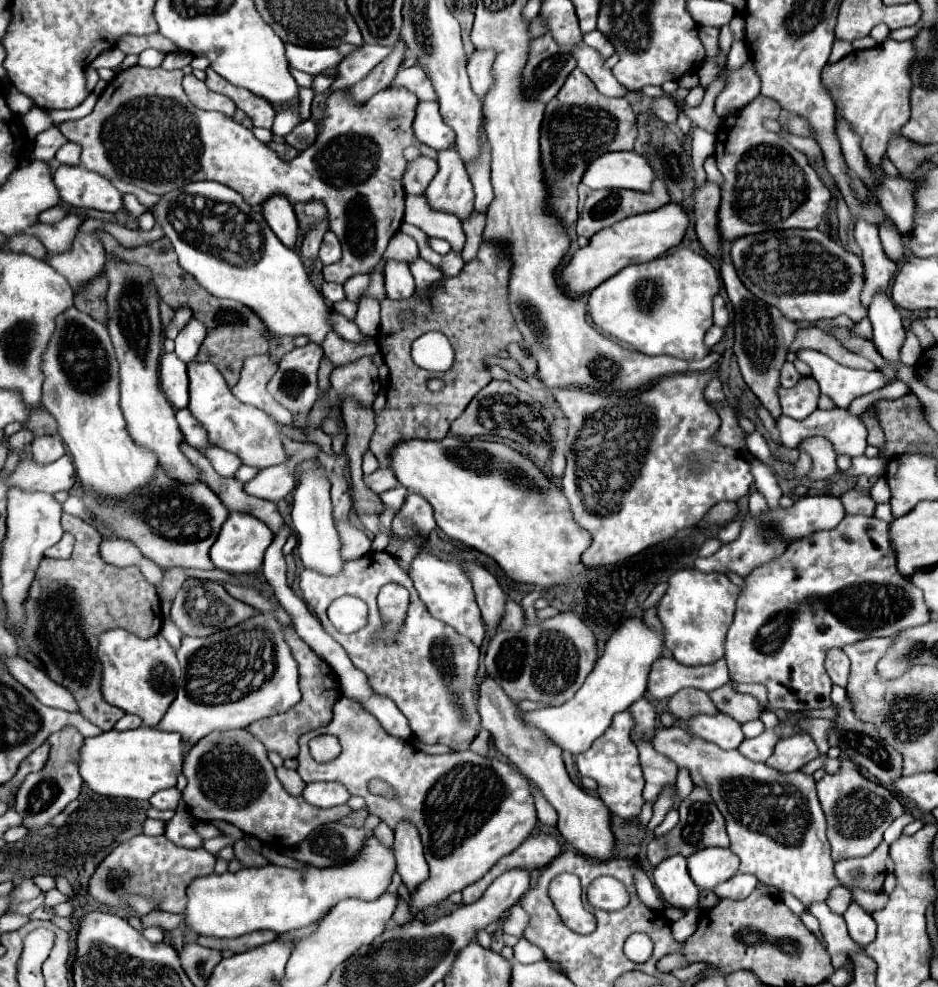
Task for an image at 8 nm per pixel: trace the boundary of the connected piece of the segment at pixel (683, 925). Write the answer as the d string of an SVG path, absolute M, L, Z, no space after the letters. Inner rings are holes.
M690 909L690 911L686 911L684 917L680 917L674 923L670 923L672 937L682 943L696 931L696 925L698 925L698 909Z

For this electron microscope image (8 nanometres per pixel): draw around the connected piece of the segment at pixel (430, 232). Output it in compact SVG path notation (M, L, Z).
M406 195L404 221L420 227L428 237L446 239L454 251L462 251L464 247L464 231L458 217L430 209L426 195Z

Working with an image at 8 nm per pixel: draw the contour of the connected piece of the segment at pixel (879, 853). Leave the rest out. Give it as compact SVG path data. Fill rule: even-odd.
M882 841L878 849L862 859L842 859L834 863L834 873L838 881L848 889L862 889L880 893L886 877L888 843Z

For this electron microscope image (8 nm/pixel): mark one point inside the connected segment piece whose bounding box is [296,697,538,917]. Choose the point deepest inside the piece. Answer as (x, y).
(470, 810)

